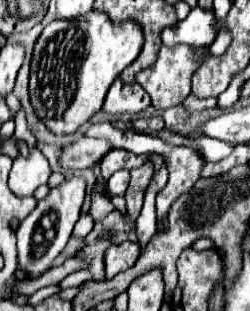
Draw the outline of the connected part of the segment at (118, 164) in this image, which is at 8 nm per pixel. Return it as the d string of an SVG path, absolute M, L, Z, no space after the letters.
M113 148L107 152L107 156L103 158L101 162L101 172L103 172L103 178L107 180L113 172L117 170L131 170L135 166L141 166L143 162L149 160L149 154L133 154L133 152L127 152L127 150L119 150L119 148Z

